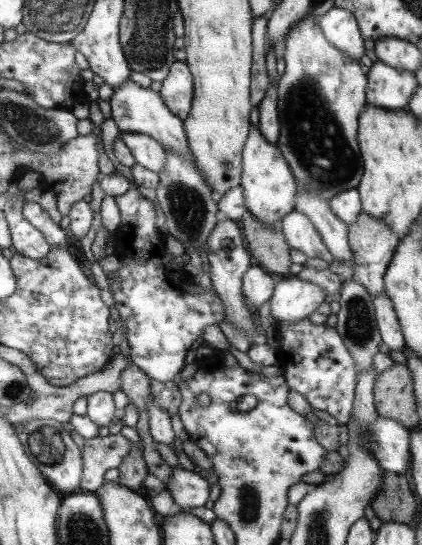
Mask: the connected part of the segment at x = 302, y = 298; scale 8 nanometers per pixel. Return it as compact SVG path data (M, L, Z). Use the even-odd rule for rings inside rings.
M290 275L278 279L271 296L271 315L277 323L293 323L310 317L325 301L326 293L319 285Z

